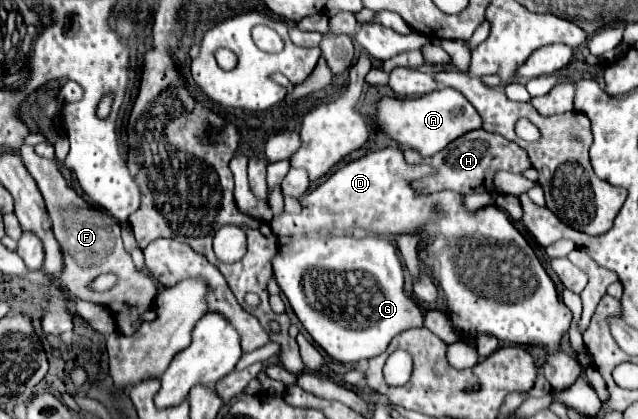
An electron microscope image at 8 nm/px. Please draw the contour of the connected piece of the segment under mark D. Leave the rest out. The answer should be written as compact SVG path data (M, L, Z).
M398 147L372 151L340 167L300 199L308 213L298 215L298 229L294 231L298 231L298 235L318 231L342 233L360 227L386 237L418 233L418 259L432 269L434 281L438 281L446 293L444 311L452 319L458 335L468 339L490 333L510 343L542 345L550 351L542 371L552 393L568 389L582 373L582 365L574 357L558 353L560 339L570 329L572 311L558 299L552 279L528 241L496 205L468 211L464 197L456 191L418 197L410 187L406 169L408 165Z

